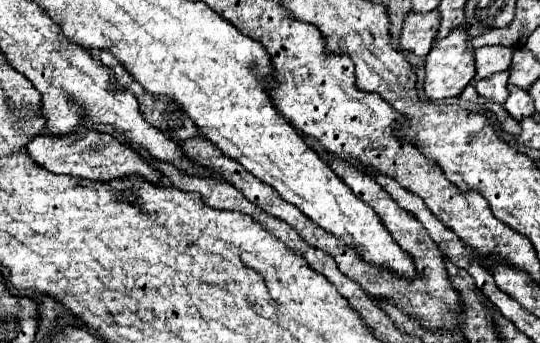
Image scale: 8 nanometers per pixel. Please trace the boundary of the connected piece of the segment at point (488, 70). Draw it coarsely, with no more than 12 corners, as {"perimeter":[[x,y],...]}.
{"perimeter":[[505,46],[475,48],[471,84],[507,70],[513,50]]}

